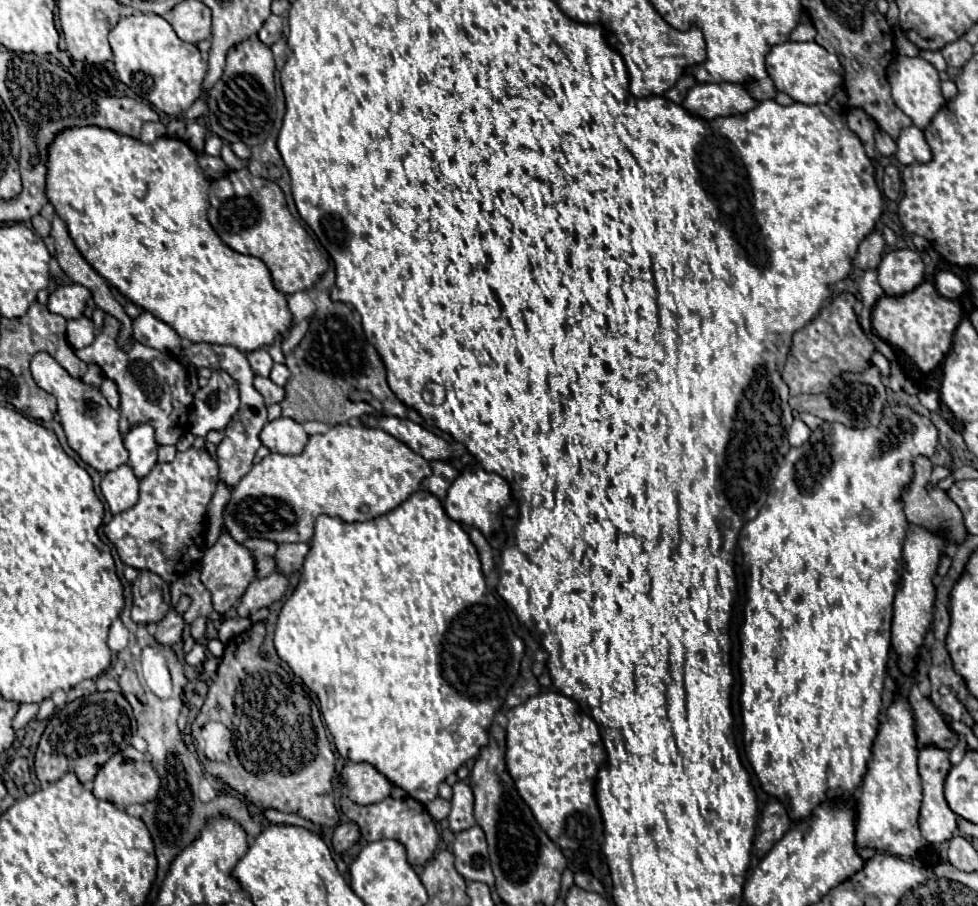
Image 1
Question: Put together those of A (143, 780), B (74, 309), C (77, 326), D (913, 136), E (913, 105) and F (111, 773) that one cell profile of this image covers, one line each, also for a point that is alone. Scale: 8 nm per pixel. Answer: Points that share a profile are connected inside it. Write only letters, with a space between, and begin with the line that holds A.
A F
B
C
D
E

